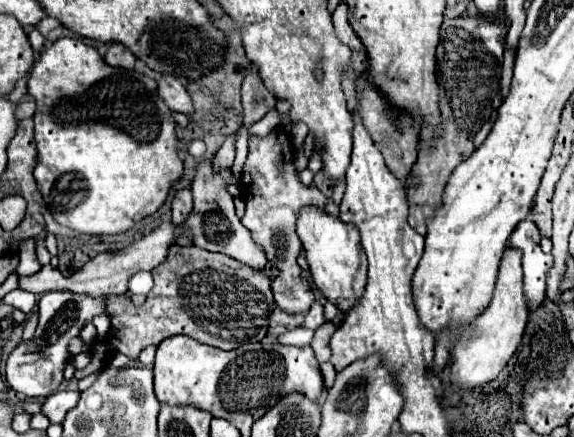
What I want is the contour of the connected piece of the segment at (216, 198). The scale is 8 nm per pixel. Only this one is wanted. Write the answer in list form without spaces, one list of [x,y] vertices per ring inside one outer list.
[[[211,160],[199,162],[197,166],[197,176],[193,182],[193,212],[187,218],[185,228],[193,232],[193,242],[199,248],[205,248],[209,252],[221,252],[231,258],[235,258],[241,264],[249,264],[253,270],[265,270],[265,250],[253,242],[251,232],[241,224],[241,220],[235,214],[233,208],[233,198],[227,192],[227,182],[229,182],[229,170],[223,170],[219,174],[213,174],[211,170]]]

